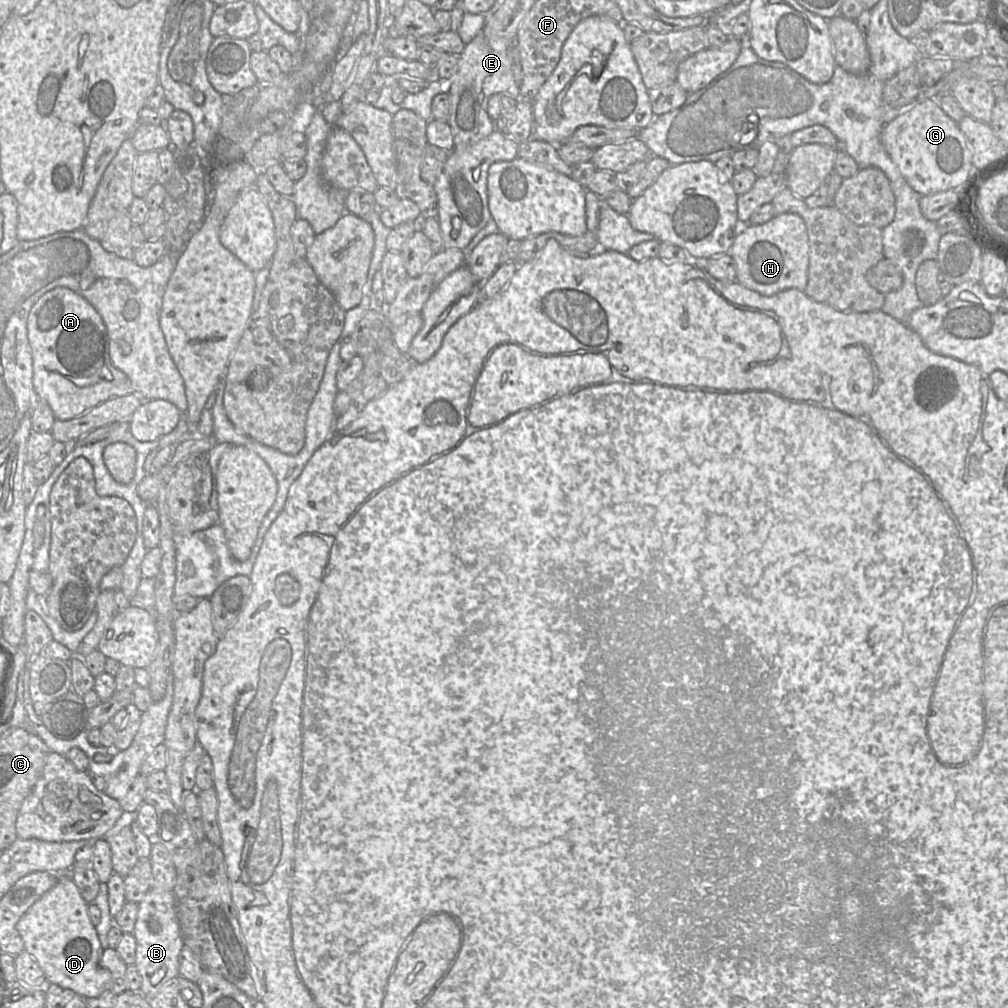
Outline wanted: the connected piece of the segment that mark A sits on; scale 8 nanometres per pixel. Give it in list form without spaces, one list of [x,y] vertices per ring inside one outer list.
[[[56,287],[43,294],[32,306],[29,312],[29,316],[27,319],[27,336],[32,353],[34,392],[51,408],[56,419],[70,420],[82,415],[91,408],[109,399],[134,393],[134,388],[128,376],[119,369],[117,369],[110,359],[108,333],[100,314],[80,294],[65,287]]]

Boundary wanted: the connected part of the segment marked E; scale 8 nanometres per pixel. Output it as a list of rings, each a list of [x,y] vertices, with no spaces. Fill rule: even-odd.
[[[452,31],[439,32],[434,35],[425,35],[415,39],[417,43],[432,47],[450,55],[458,56],[457,71],[448,79],[449,118],[455,146],[471,146],[488,137],[496,130],[493,121],[487,112],[489,98],[494,94],[508,95],[517,102],[522,102],[522,96],[512,71],[512,46],[507,47],[504,39],[488,39],[484,32],[480,32],[471,42],[464,44],[457,33]]]

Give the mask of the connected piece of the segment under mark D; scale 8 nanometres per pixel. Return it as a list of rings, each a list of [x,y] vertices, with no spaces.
[[[64,875],[29,908],[16,928],[24,941],[25,951],[34,957],[49,983],[93,999],[109,991],[112,976],[101,966],[103,948],[88,907],[89,903],[83,899],[74,881]]]

